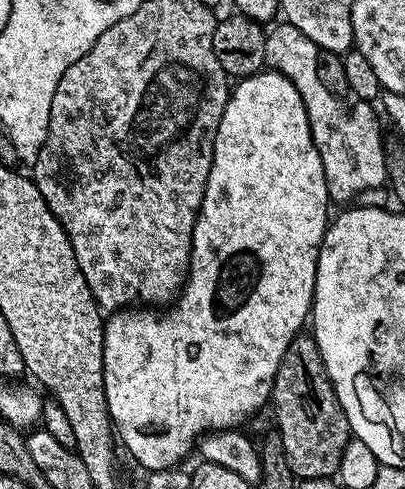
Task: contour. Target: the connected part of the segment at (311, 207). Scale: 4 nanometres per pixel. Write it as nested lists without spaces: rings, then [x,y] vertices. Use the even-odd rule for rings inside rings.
[[[264,69],[256,75],[240,78],[228,94],[225,113],[221,117],[221,125],[215,138],[215,152],[209,169],[209,177],[205,185],[205,197],[201,201],[199,216],[193,229],[191,242],[191,264],[187,267],[186,280],[174,300],[175,311],[167,311],[158,315],[155,309],[124,309],[116,311],[106,320],[103,328],[103,388],[107,411],[111,415],[117,439],[127,446],[127,451],[148,472],[179,467],[182,459],[190,451],[197,437],[204,433],[230,431],[238,428],[239,423],[255,415],[264,406],[268,406],[273,381],[277,373],[277,365],[281,365],[281,357],[285,357],[285,349],[304,330],[311,314],[311,305],[315,302],[315,278],[317,277],[317,257],[323,235],[329,226],[329,200],[327,198],[327,182],[325,169],[321,165],[321,153],[313,145],[313,133],[309,129],[309,119],[305,113],[305,103],[293,86],[293,81],[281,73]]]

